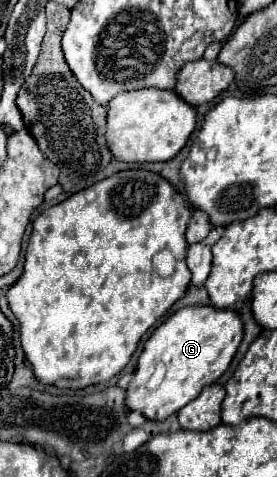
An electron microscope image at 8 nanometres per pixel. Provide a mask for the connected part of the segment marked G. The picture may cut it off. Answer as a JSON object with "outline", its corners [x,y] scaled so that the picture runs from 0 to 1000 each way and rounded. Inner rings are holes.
{"outline":[[[729,639],[635,652],[527,715],[498,753],[491,786],[455,816],[455,853],[563,883],[592,883],[621,866],[643,866],[671,845],[715,832],[736,807],[773,803],[823,774],[874,706],[881,677],[845,648]],[[556,782],[592,786],[585,795],[563,795],[563,807],[549,811],[542,795]]]}

